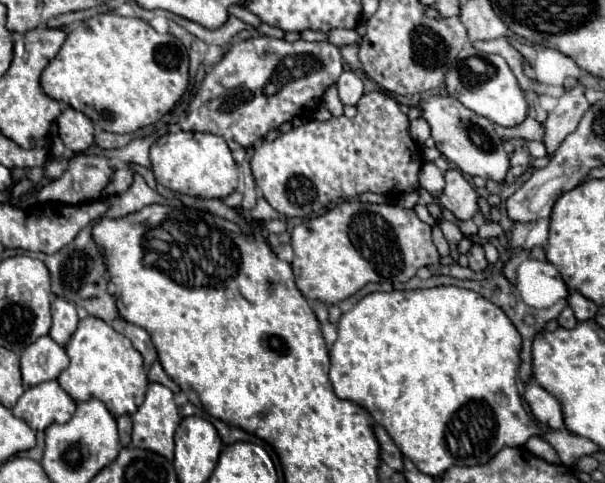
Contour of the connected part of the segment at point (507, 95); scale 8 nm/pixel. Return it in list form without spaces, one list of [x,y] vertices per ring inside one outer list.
[[[478,53],[476,57],[482,57],[486,63],[492,65],[494,69],[494,75],[482,83],[482,85],[476,85],[476,87],[466,87],[462,83],[462,77],[458,73],[458,69],[450,69],[450,73],[446,75],[446,85],[448,85],[448,95],[458,99],[462,105],[466,105],[468,109],[472,109],[474,113],[490,119],[492,123],[496,125],[502,125],[502,127],[516,127],[520,123],[524,123],[524,119],[528,117],[528,101],[524,97],[524,91],[518,87],[518,81],[514,77],[514,73],[510,71],[508,63],[500,57],[500,55],[486,55],[486,53]]]

